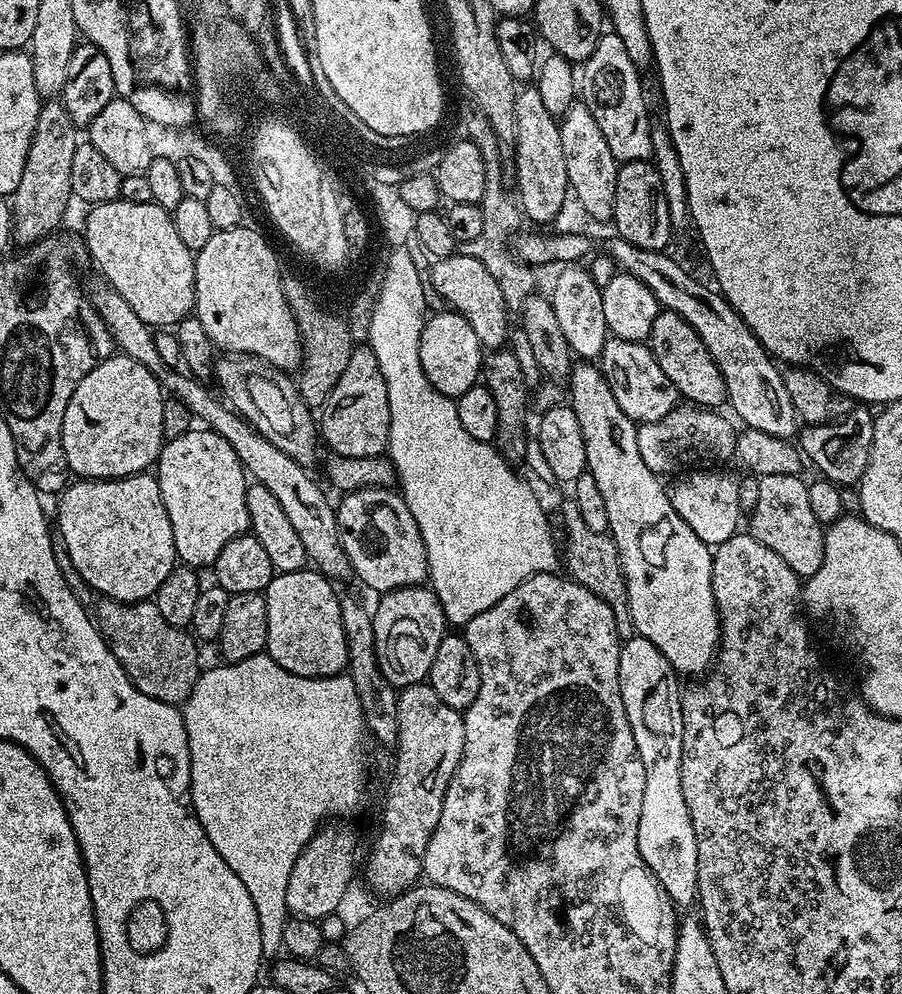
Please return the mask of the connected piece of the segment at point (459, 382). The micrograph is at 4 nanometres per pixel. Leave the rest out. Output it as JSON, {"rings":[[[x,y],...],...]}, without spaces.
{"rings":[[[443,310],[437,316],[429,315],[424,322],[422,342],[420,343],[420,357],[422,370],[426,378],[442,394],[453,398],[466,394],[481,379],[482,376],[482,349],[474,329],[466,318],[457,312]]]}

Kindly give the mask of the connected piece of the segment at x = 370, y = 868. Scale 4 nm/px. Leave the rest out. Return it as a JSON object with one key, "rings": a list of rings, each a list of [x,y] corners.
{"rings":[[[423,682],[406,685],[399,689],[398,704],[398,738],[394,749],[396,765],[392,768],[392,777],[388,780],[388,793],[384,796],[384,813],[380,816],[380,833],[368,856],[366,876],[368,884],[384,898],[399,896],[400,893],[415,888],[424,870],[424,855],[430,846],[430,834],[434,834],[434,826],[438,826],[438,818],[442,818],[442,802],[446,798],[446,786],[450,786],[450,778],[454,778],[454,770],[462,758],[462,750],[466,742],[466,726],[459,708],[446,706],[438,694],[434,694],[432,685]]]}

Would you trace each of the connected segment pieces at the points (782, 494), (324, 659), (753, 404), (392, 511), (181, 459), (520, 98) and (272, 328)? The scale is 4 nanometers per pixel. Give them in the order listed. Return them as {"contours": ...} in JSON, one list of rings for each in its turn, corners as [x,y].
{"contours":[[[[770,474],[759,477],[757,484],[760,485],[756,488],[756,501],[752,504],[752,525],[750,525],[752,536],[758,538],[762,546],[770,546],[770,550],[774,550],[774,554],[778,554],[778,558],[782,558],[782,562],[786,562],[786,566],[790,566],[790,570],[794,570],[797,576],[801,578],[813,576],[818,566],[822,566],[824,528],[818,522],[818,518],[814,518],[814,513],[810,511],[807,483],[800,476]]],[[[305,566],[296,572],[276,572],[262,595],[266,602],[266,654],[282,666],[282,670],[290,670],[290,674],[298,674],[302,678],[318,678],[319,676],[339,676],[348,667],[346,635],[342,626],[341,597],[332,589],[333,581]]],[[[615,234],[603,242],[601,251],[609,255],[621,271],[638,278],[650,289],[665,311],[678,314],[694,327],[726,382],[727,403],[743,425],[789,440],[797,435],[800,424],[786,391],[781,369],[776,368],[778,366],[773,357],[717,289],[708,288],[694,278],[678,261],[668,256],[669,253],[642,250]]],[[[387,487],[362,488],[353,492],[343,493],[339,497],[336,509],[336,525],[342,542],[342,550],[348,559],[349,569],[368,588],[373,588],[376,594],[394,591],[400,587],[423,585],[428,579],[428,563],[426,548],[418,530],[418,522],[414,522],[414,514],[406,506],[399,491]]],[[[193,430],[167,441],[160,449],[160,459],[154,465],[154,475],[158,490],[162,490],[166,514],[170,514],[176,559],[181,565],[193,570],[201,570],[200,568],[206,567],[207,564],[208,567],[215,565],[218,554],[222,554],[222,546],[226,546],[230,538],[243,536],[249,531],[246,490],[250,480],[240,464],[238,454],[234,454],[234,446],[230,446],[230,442],[226,442],[226,438],[216,432]]],[[[524,86],[517,91],[514,102],[514,118],[517,119],[516,138],[516,192],[520,211],[533,220],[533,225],[548,224],[570,200],[566,178],[566,157],[562,155],[562,134],[557,117],[546,110],[542,94],[535,86]]],[[[249,226],[213,231],[210,242],[195,253],[196,306],[194,314],[213,345],[225,353],[241,352],[281,370],[296,370],[304,359],[300,331],[282,290],[282,271],[276,252],[260,232]]]]}

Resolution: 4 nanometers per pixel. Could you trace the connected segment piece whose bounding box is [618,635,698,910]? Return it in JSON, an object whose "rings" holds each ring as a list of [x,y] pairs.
{"rings":[[[637,635],[621,643],[618,678],[626,718],[646,770],[642,818],[638,818],[638,850],[673,904],[684,910],[691,904],[693,907],[698,900],[698,846],[694,842],[690,810],[686,810],[686,798],[682,798],[682,688],[676,685],[678,674],[670,662],[666,662],[662,650],[658,650],[654,642]]]}

